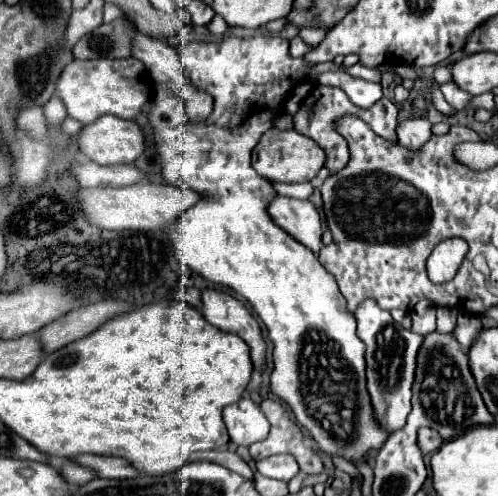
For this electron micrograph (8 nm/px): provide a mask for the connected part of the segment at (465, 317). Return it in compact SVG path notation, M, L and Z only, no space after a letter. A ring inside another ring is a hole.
M472 313L458 315L458 325L454 329L454 335L464 351L468 351L468 347L474 343L480 331L482 331L482 321L478 315L472 315Z

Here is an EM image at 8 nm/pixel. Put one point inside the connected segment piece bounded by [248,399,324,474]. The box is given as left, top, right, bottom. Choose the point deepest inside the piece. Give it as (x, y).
(285, 436)

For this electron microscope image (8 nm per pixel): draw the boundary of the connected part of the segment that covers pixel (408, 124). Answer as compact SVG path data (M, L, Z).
M406 119L406 121L400 121L398 127L396 127L400 145L404 145L408 149L418 149L432 135L430 127L432 127L432 123L428 119Z

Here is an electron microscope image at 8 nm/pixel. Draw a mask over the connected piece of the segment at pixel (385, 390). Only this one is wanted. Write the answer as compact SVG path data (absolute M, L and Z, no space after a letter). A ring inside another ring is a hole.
M364 301L356 311L358 321L358 337L366 345L366 381L370 403L374 409L376 421L390 433L404 427L406 417L410 413L410 399L412 399L412 381L416 371L416 355L424 341L422 335L404 329L392 319L392 315L376 305L376 301Z

